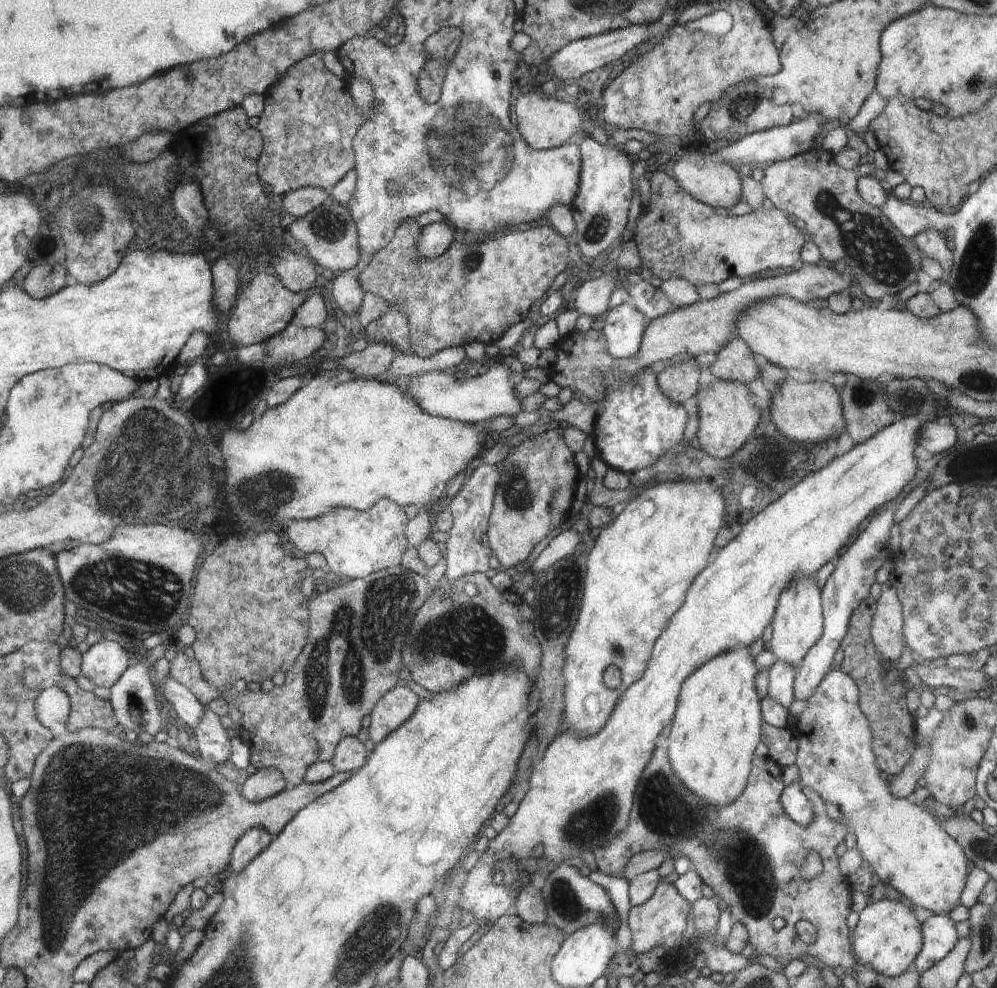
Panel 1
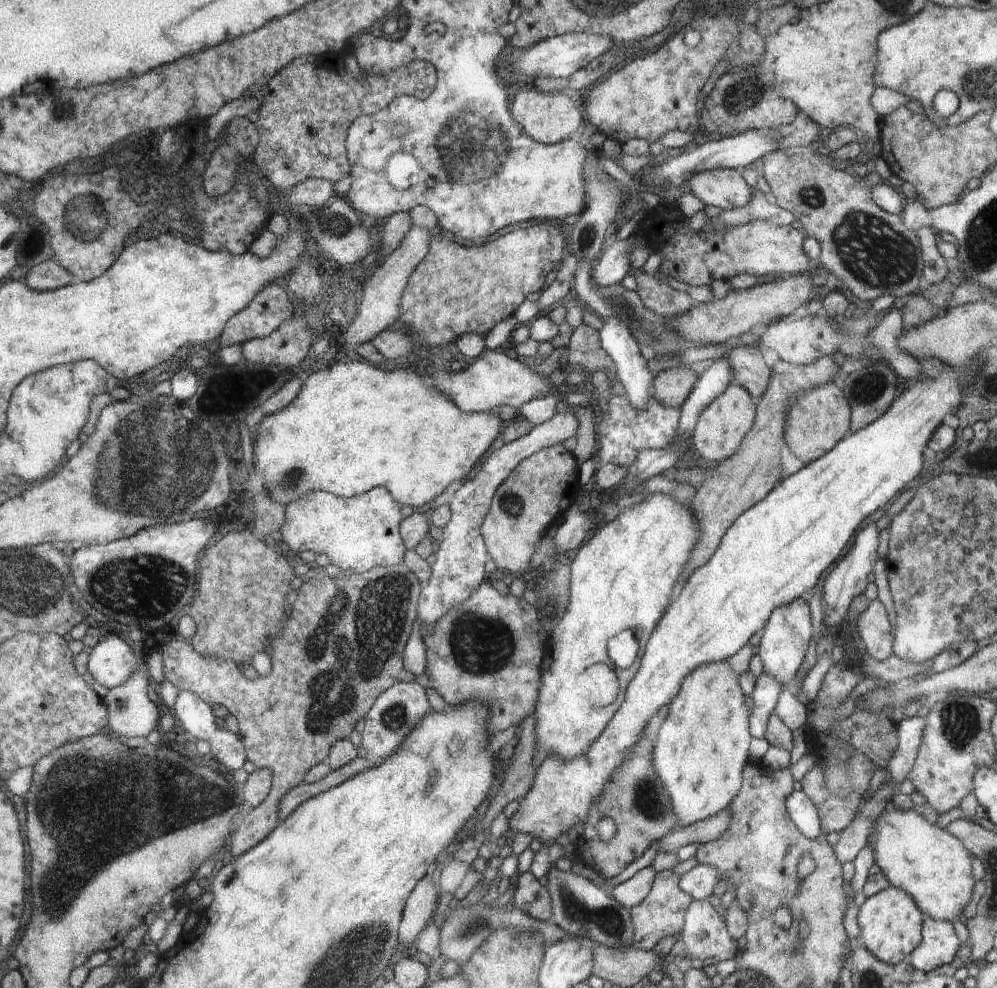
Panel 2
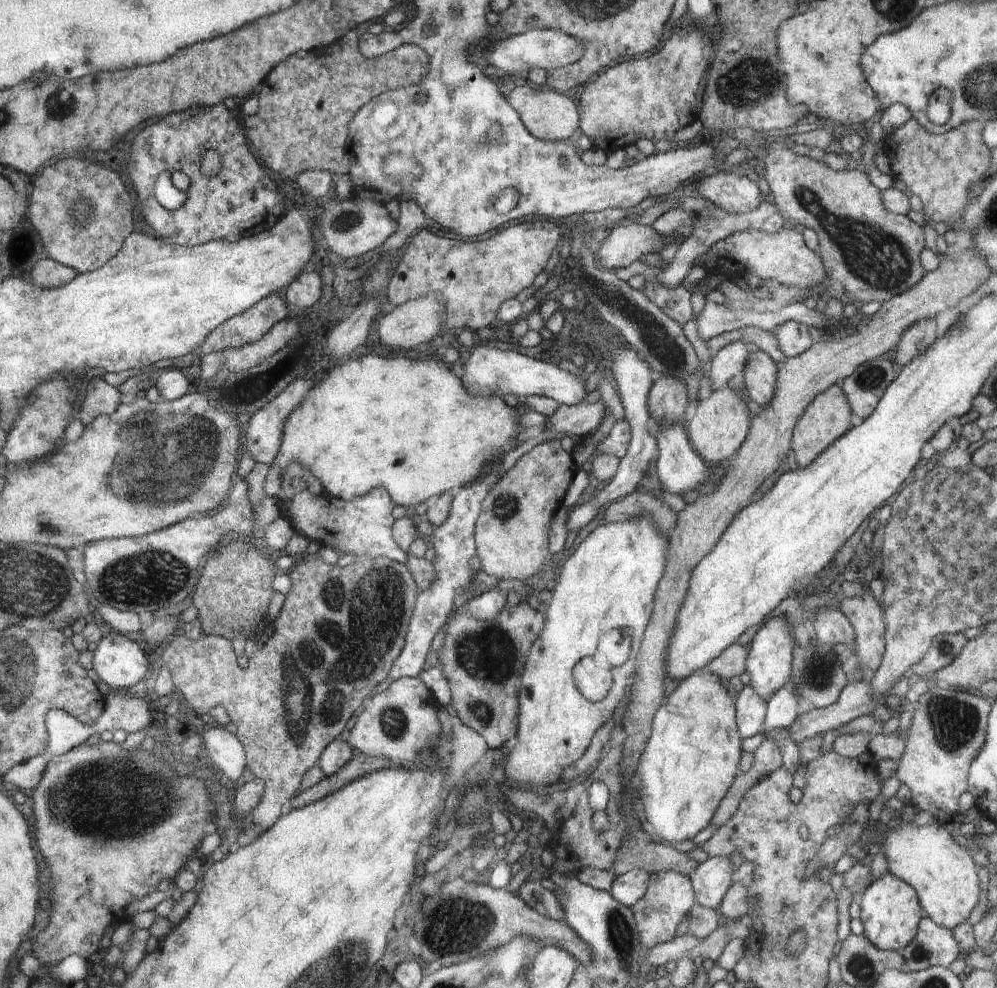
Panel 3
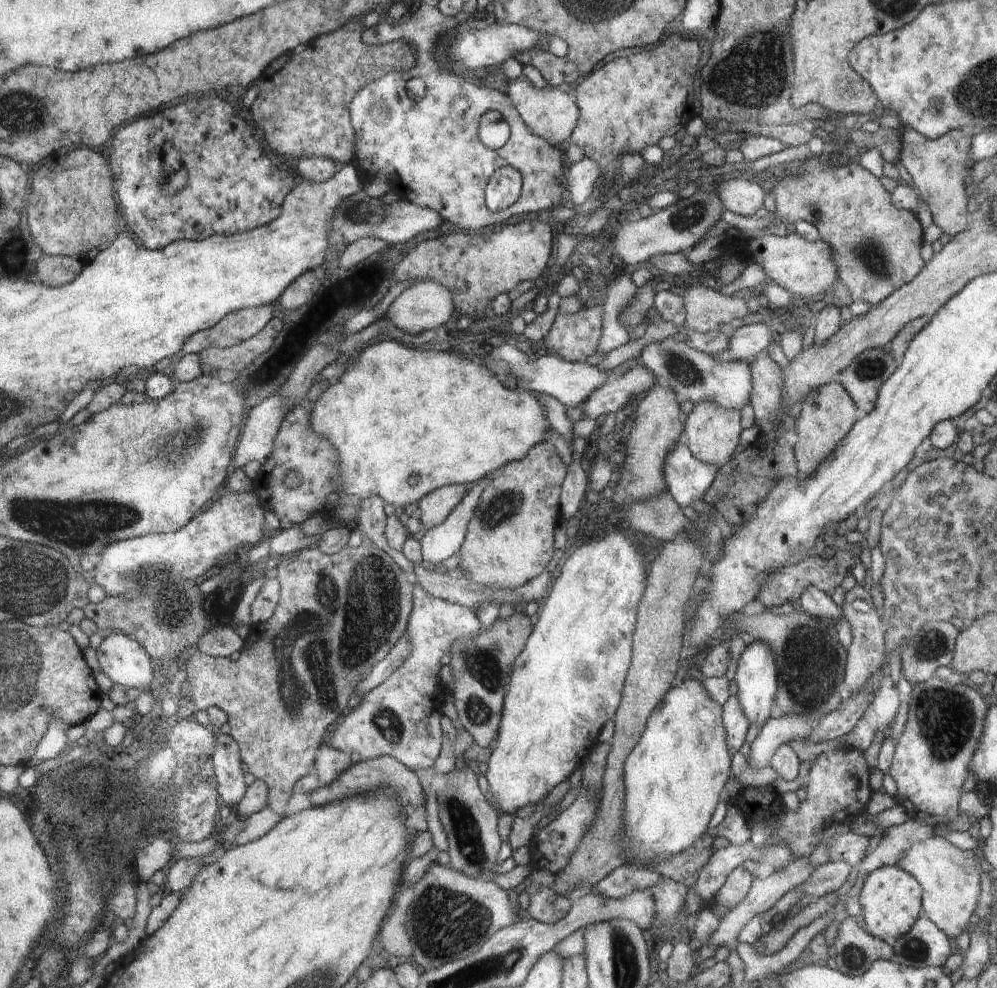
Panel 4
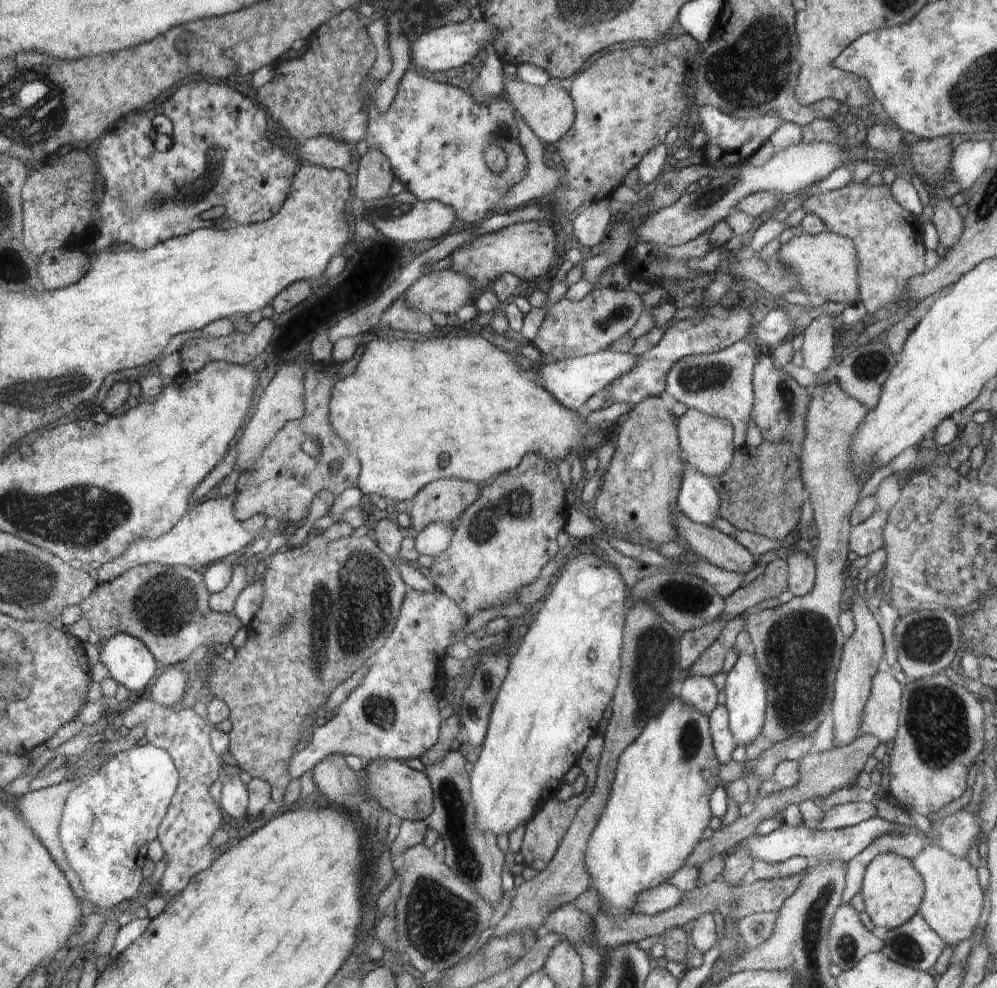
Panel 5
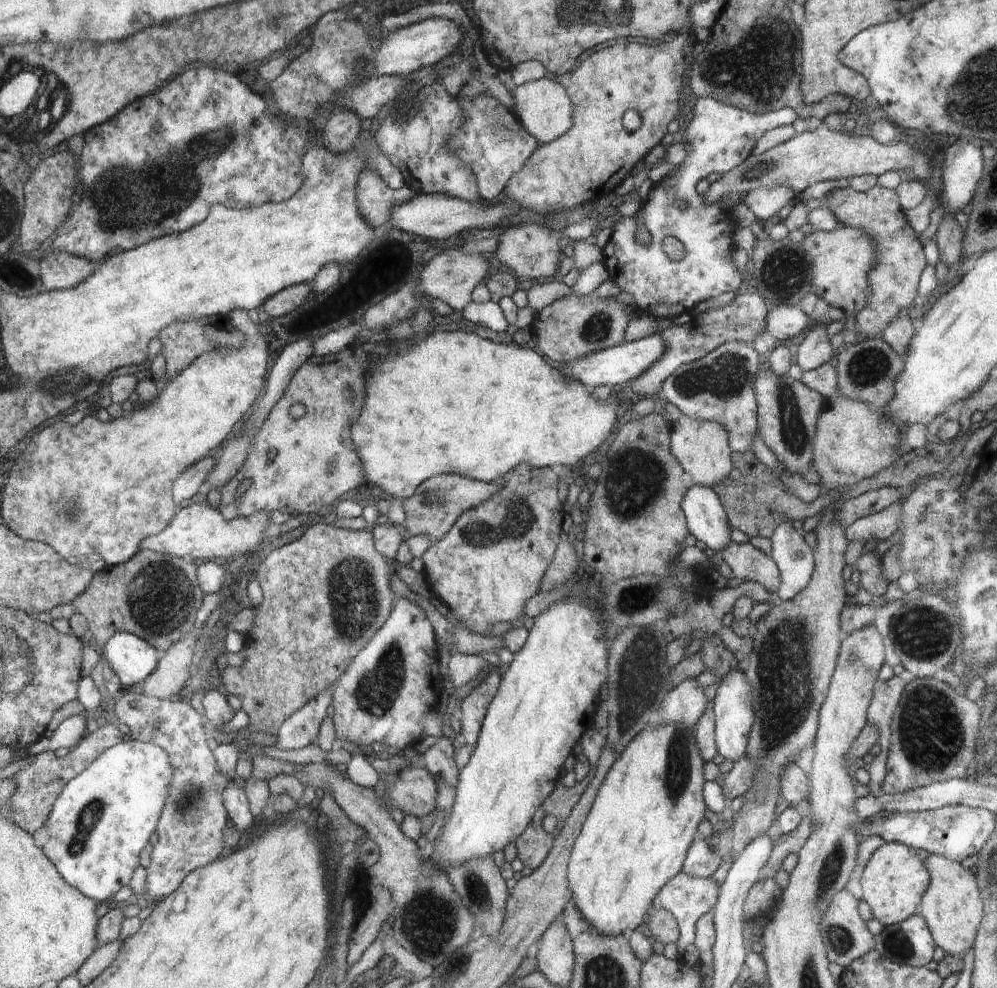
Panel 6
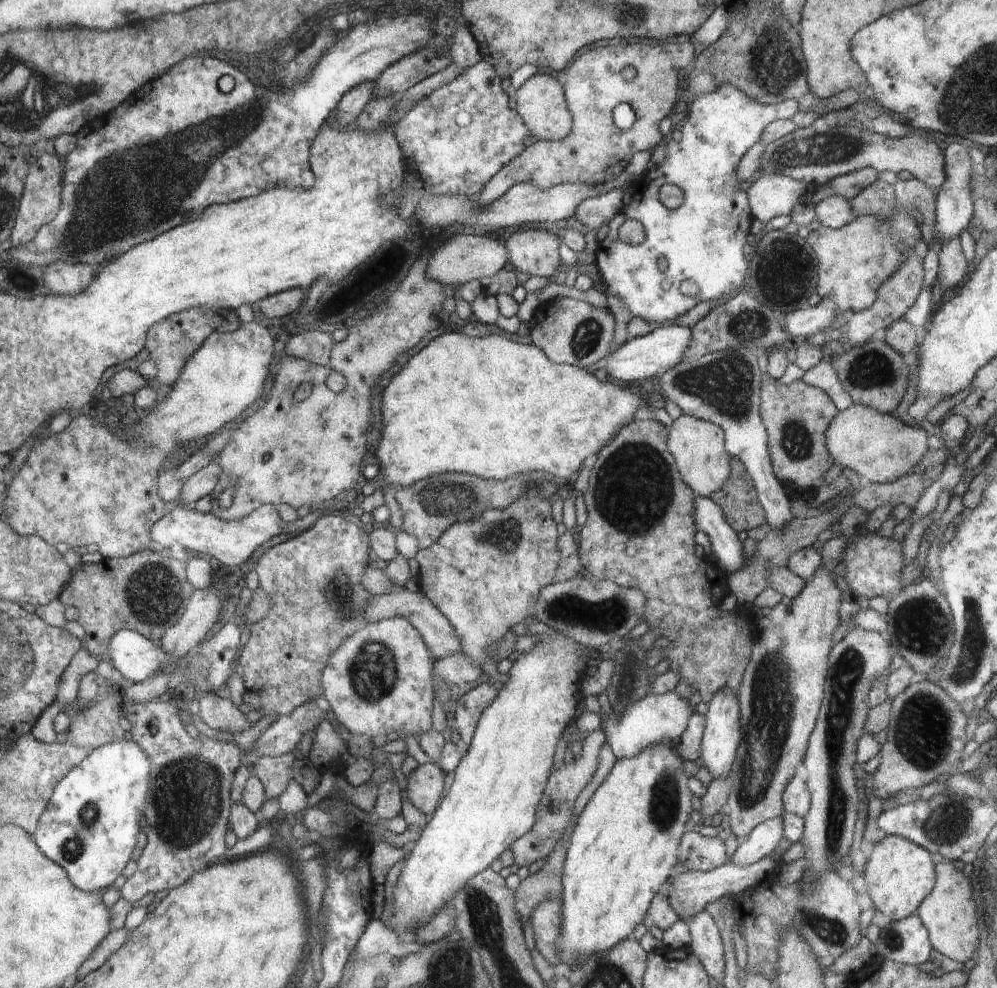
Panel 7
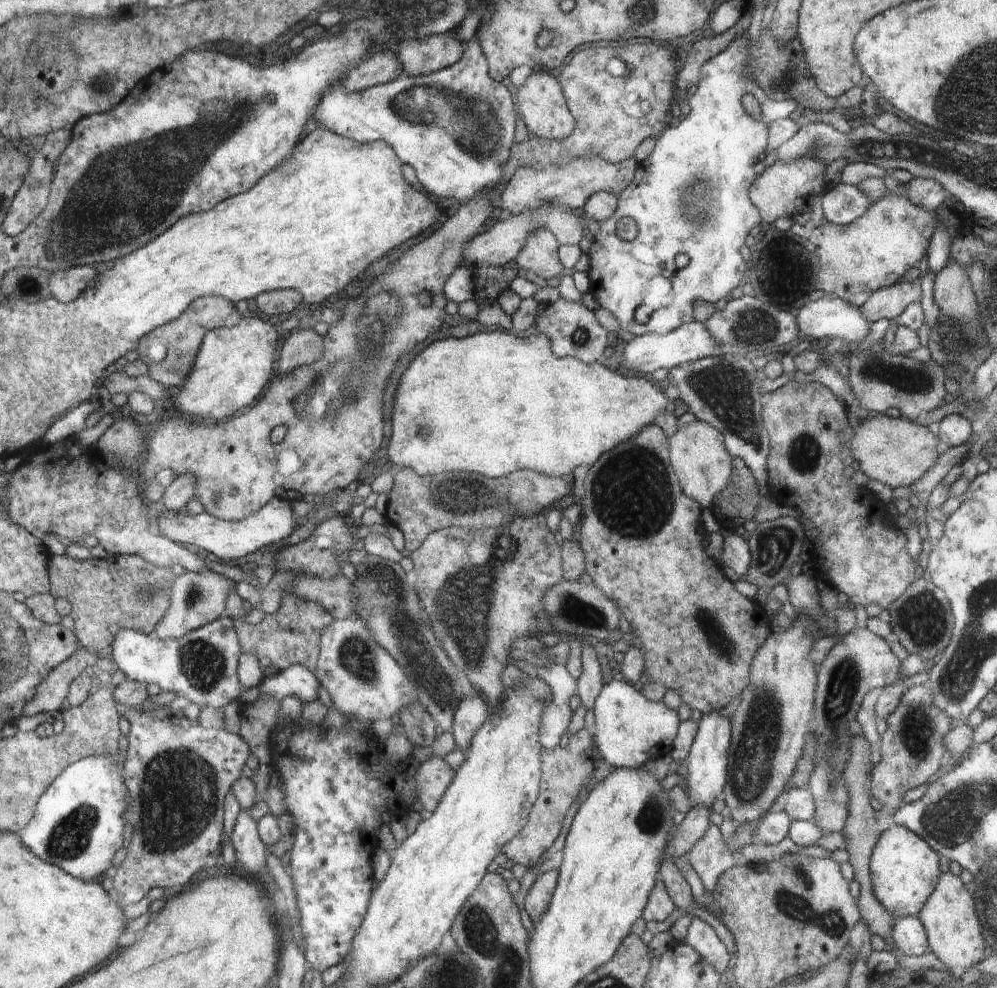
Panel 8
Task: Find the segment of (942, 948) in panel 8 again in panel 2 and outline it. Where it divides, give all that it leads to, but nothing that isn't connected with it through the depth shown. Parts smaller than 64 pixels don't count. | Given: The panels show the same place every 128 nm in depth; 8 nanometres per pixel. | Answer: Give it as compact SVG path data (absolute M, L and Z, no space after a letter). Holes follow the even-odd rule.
M892 807L883 811L873 822L868 841L872 844L874 860L883 875L889 879L892 887L898 887L912 895L915 902L924 914L937 921L956 921L956 916L962 912L962 908L970 902L974 880L972 880L972 866L966 847L955 836L952 836L946 828L941 829L928 822L914 809L902 810Z

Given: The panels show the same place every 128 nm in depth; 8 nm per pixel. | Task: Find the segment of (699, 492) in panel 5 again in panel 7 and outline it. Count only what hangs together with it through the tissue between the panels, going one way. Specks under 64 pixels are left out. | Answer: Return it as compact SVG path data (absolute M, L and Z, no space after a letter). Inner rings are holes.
M696 495L694 506L694 524L708 536L713 554L718 558L718 565L728 573L737 571L744 566L742 542L735 530L724 518L724 513L710 496Z

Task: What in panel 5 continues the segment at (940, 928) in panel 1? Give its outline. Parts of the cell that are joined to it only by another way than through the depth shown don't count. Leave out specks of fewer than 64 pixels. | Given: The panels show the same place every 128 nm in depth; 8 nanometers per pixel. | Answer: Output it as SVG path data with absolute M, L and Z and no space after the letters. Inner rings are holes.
M921 914L886 932L883 941L882 954L914 970L928 971L944 950L944 939Z

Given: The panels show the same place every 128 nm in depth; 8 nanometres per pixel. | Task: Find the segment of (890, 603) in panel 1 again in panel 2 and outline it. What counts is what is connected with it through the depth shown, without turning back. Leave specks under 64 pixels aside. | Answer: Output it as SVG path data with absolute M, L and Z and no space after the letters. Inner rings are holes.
M878 599L869 602L868 608L858 617L857 632L864 652L872 659L885 661L893 652L892 624Z

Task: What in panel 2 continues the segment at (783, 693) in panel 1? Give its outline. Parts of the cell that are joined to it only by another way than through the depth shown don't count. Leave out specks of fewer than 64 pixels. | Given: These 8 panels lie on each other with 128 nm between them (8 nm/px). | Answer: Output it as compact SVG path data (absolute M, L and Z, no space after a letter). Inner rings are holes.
M762 673L757 678L755 690L750 695L756 706L749 716L749 730L753 731L754 738L764 738L769 716L776 709L782 691L783 684L771 674Z

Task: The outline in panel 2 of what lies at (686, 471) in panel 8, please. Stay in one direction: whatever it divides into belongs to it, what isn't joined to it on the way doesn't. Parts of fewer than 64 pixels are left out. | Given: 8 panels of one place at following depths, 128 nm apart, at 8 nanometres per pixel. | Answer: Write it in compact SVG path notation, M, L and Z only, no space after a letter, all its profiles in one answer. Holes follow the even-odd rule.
M731 382L700 414L694 432L691 434L691 447L696 456L711 462L732 457L740 448L742 441L753 428L754 402L752 396L742 385Z

